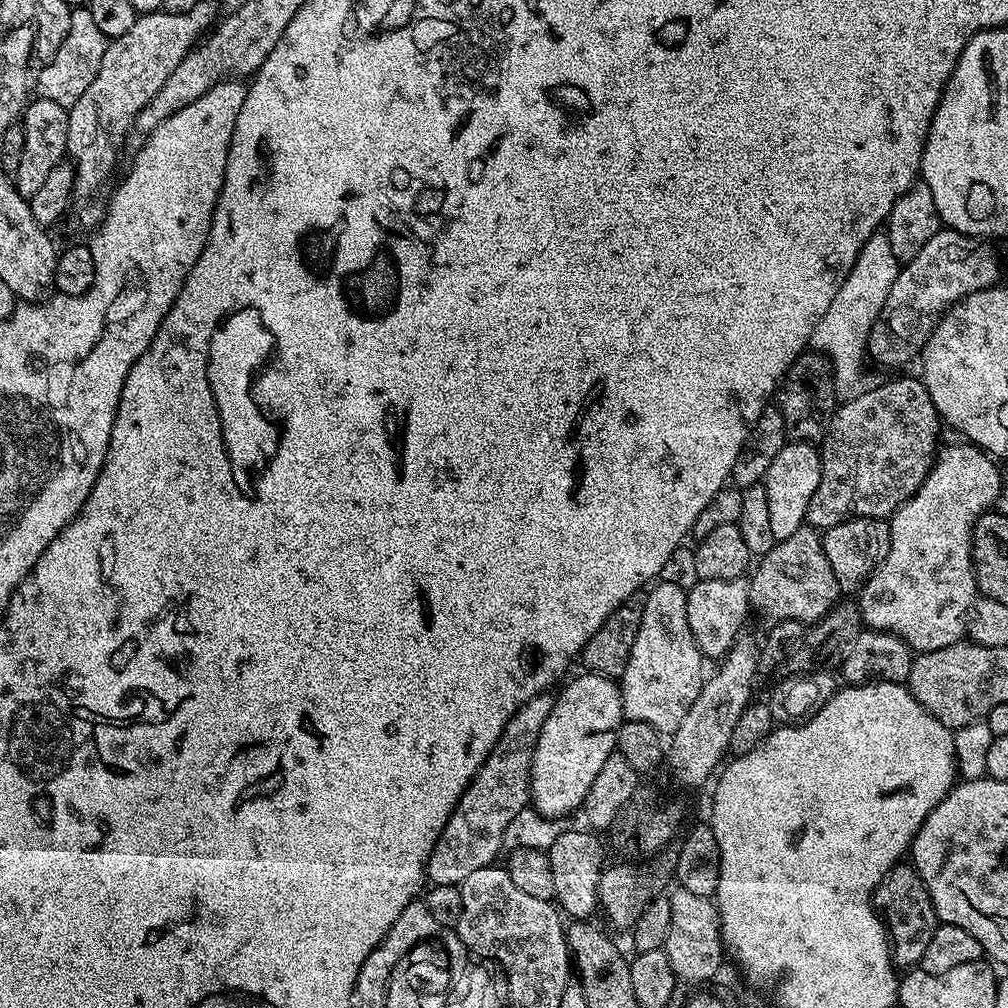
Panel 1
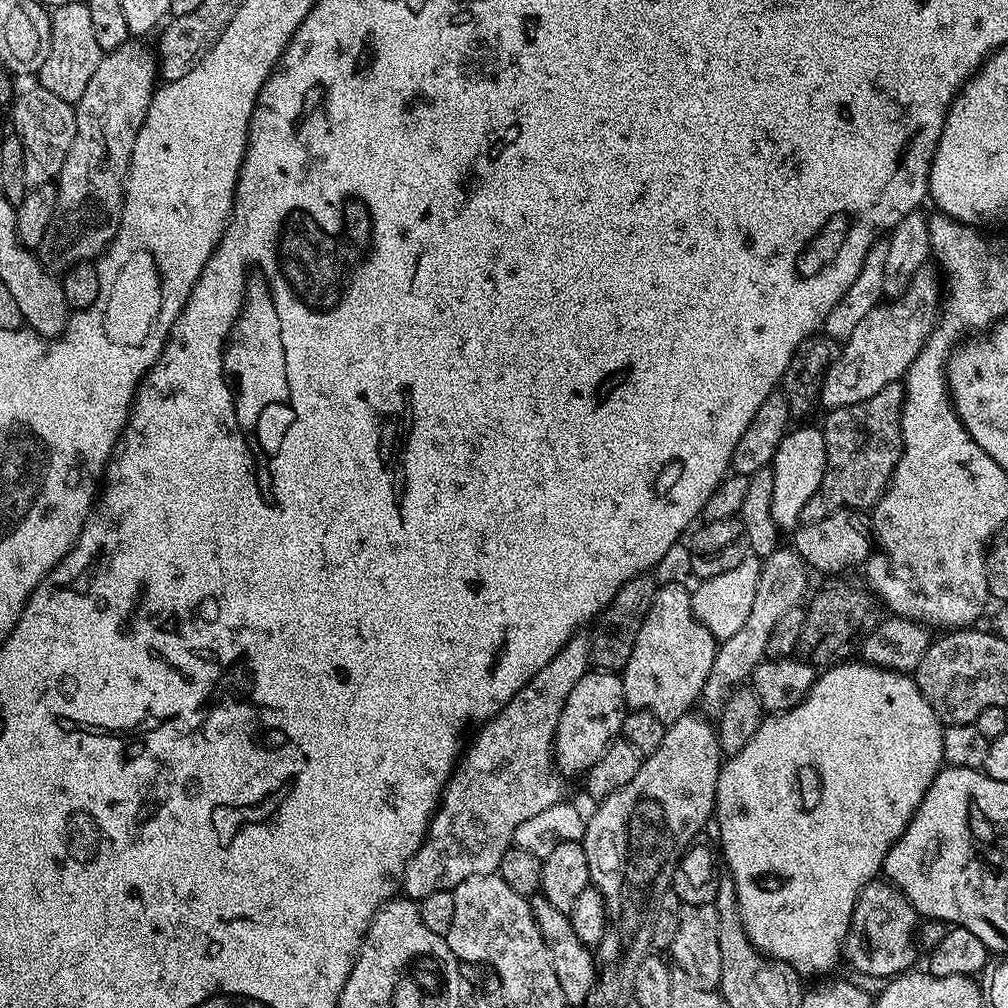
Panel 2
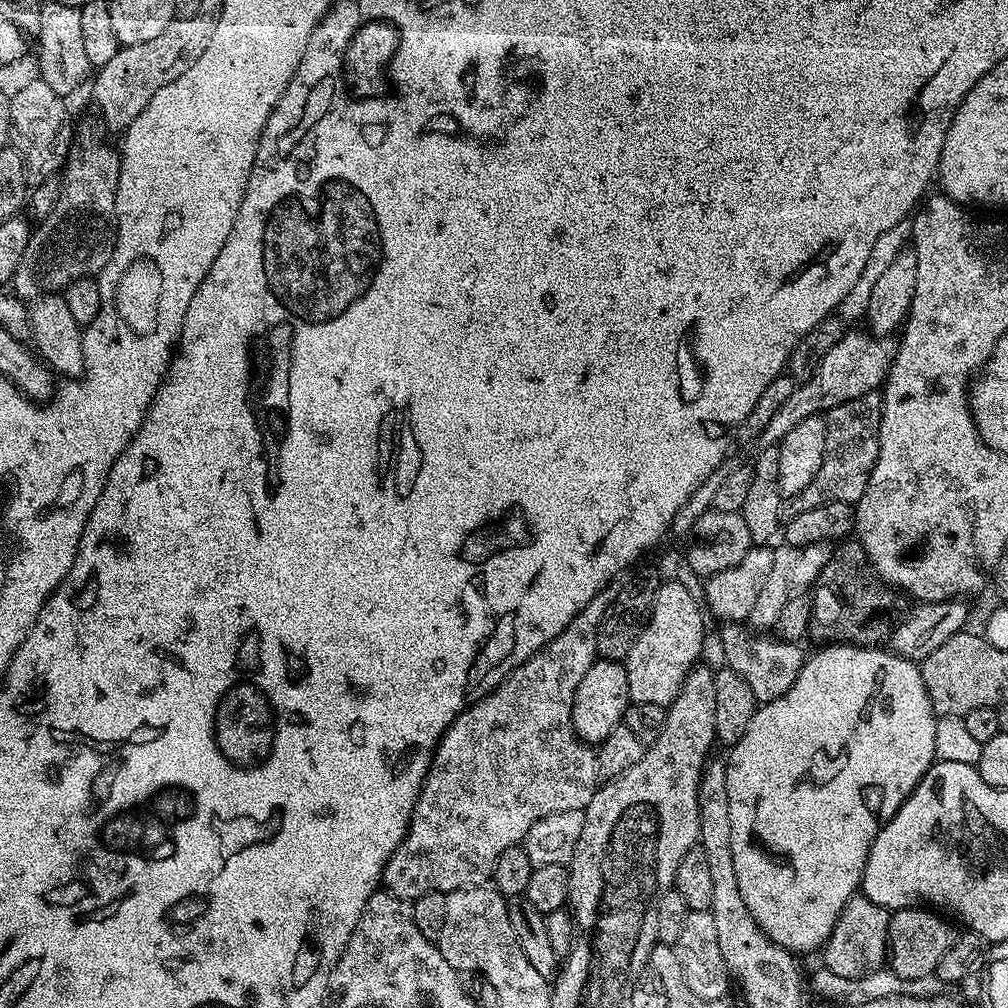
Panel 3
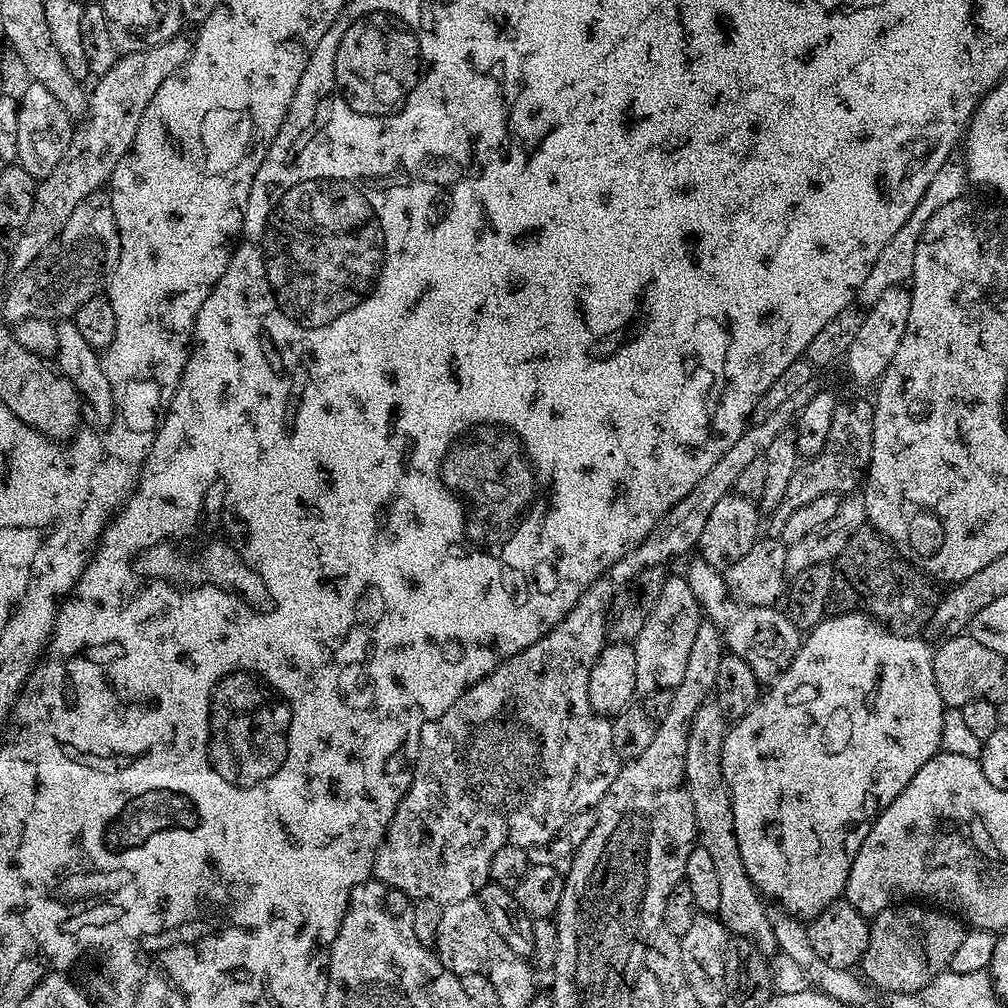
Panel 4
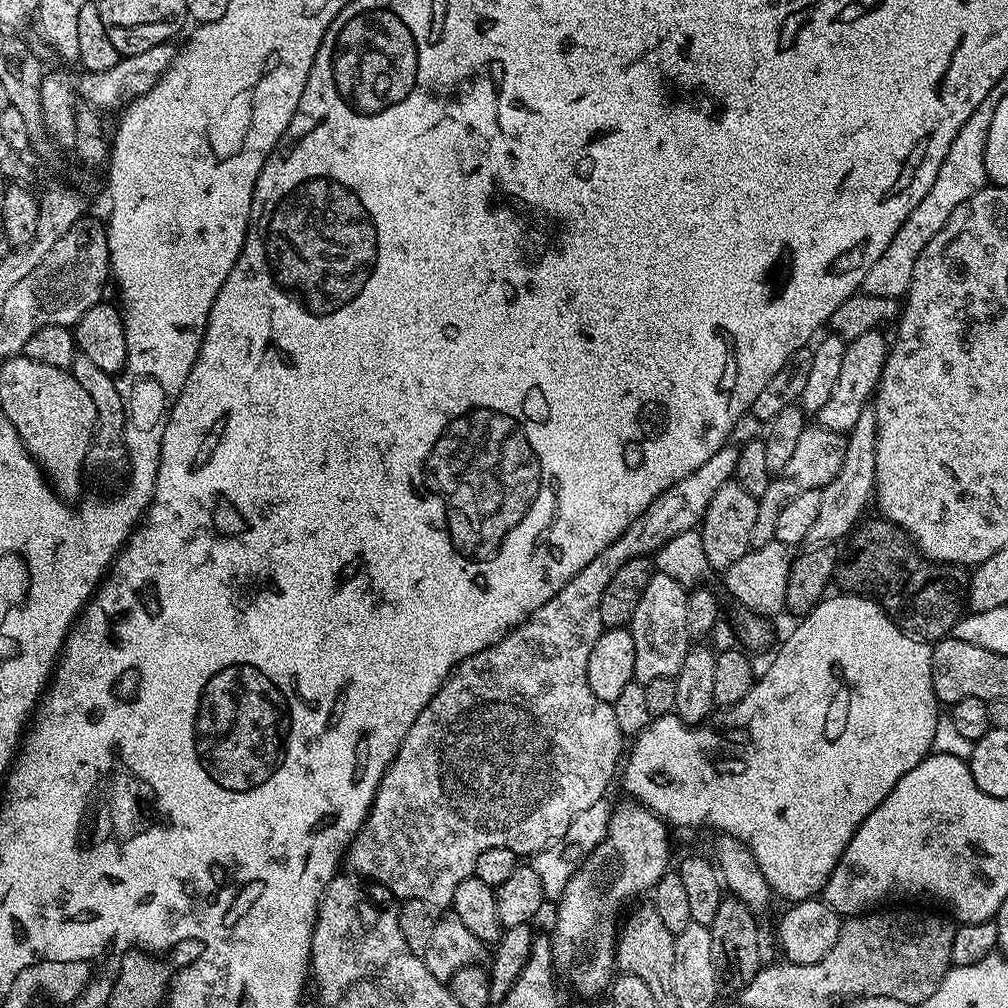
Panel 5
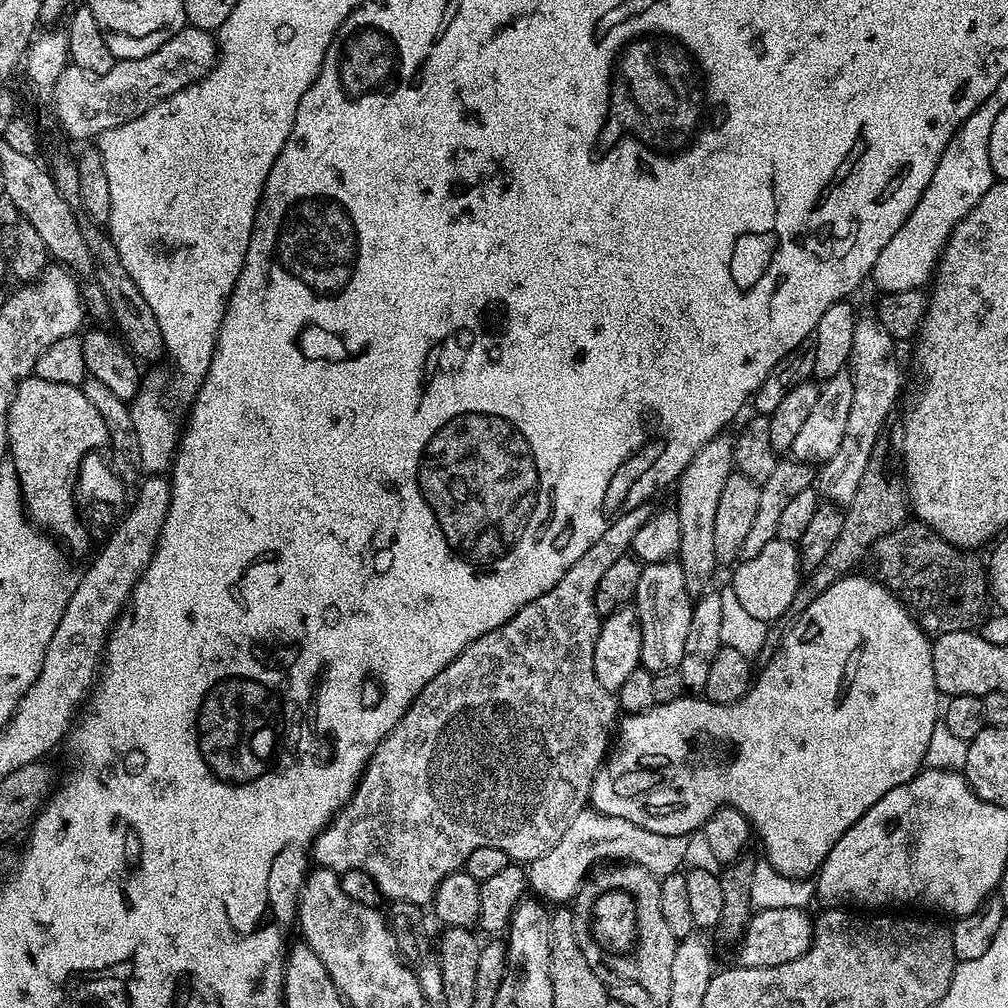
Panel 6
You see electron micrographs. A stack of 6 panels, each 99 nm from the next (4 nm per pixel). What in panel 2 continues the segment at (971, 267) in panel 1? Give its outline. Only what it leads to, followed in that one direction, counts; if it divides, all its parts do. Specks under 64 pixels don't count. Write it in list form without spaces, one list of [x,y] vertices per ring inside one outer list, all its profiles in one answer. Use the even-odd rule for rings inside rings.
[[[929,270],[914,274],[910,286],[895,298],[877,304],[843,341],[841,350],[828,365],[820,387],[819,403],[831,410],[850,406],[854,402],[866,402],[866,398],[878,394],[882,386],[897,383],[918,356],[926,338],[932,333],[942,307],[942,284]]]

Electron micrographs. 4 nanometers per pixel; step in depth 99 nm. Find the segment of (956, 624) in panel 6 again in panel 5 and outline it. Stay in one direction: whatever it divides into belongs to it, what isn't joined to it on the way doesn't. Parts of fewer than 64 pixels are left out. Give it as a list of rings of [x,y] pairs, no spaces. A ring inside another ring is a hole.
[[[875,518],[868,525],[857,527],[851,537],[848,561],[841,563],[834,573],[835,583],[841,584],[845,593],[853,596],[867,596],[876,601],[884,613],[908,636],[914,636],[929,642],[943,640],[962,617],[966,604],[966,584],[962,579],[952,576],[953,569],[947,564],[937,564],[921,554],[914,547],[907,532],[899,524],[891,524],[883,518]]]

